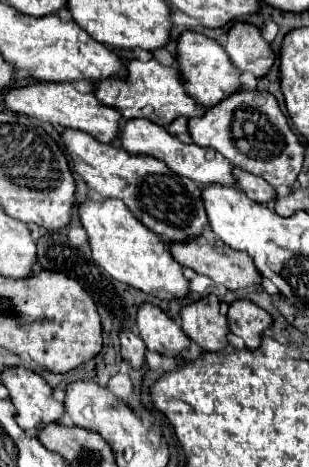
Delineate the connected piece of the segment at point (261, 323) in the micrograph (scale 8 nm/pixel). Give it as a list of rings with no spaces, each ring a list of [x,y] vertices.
[[[235,300],[231,306],[229,306],[229,312],[227,312],[227,320],[229,320],[229,330],[243,338],[247,348],[255,350],[255,346],[259,346],[259,338],[263,334],[265,328],[271,326],[271,316],[255,306],[251,300]]]

